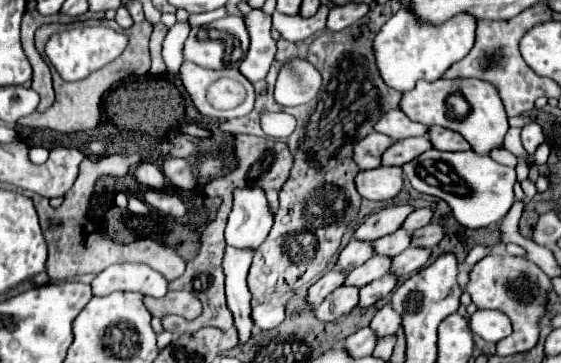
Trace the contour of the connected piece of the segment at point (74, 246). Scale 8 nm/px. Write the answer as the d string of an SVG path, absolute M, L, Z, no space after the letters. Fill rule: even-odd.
M108 155L102 157L99 161L84 159L80 163L80 175L74 181L72 189L66 193L64 203L56 209L52 209L48 205L48 199L36 195L36 193L28 193L30 199L34 201L34 207L38 211L40 217L40 225L48 243L48 261L46 261L46 273L50 275L50 281L64 281L76 275L84 275L84 273L100 273L106 267L110 267L112 263L146 263L152 269L160 271L166 281L174 281L176 277L180 277L184 273L184 259L180 255L176 255L176 251L172 247L164 247L162 243L154 241L154 245L120 245L114 243L110 237L106 237L104 233L98 233L98 229L88 220L88 205L92 195L96 193L95 185L98 178L104 174L122 177L125 176L132 165L129 156Z

